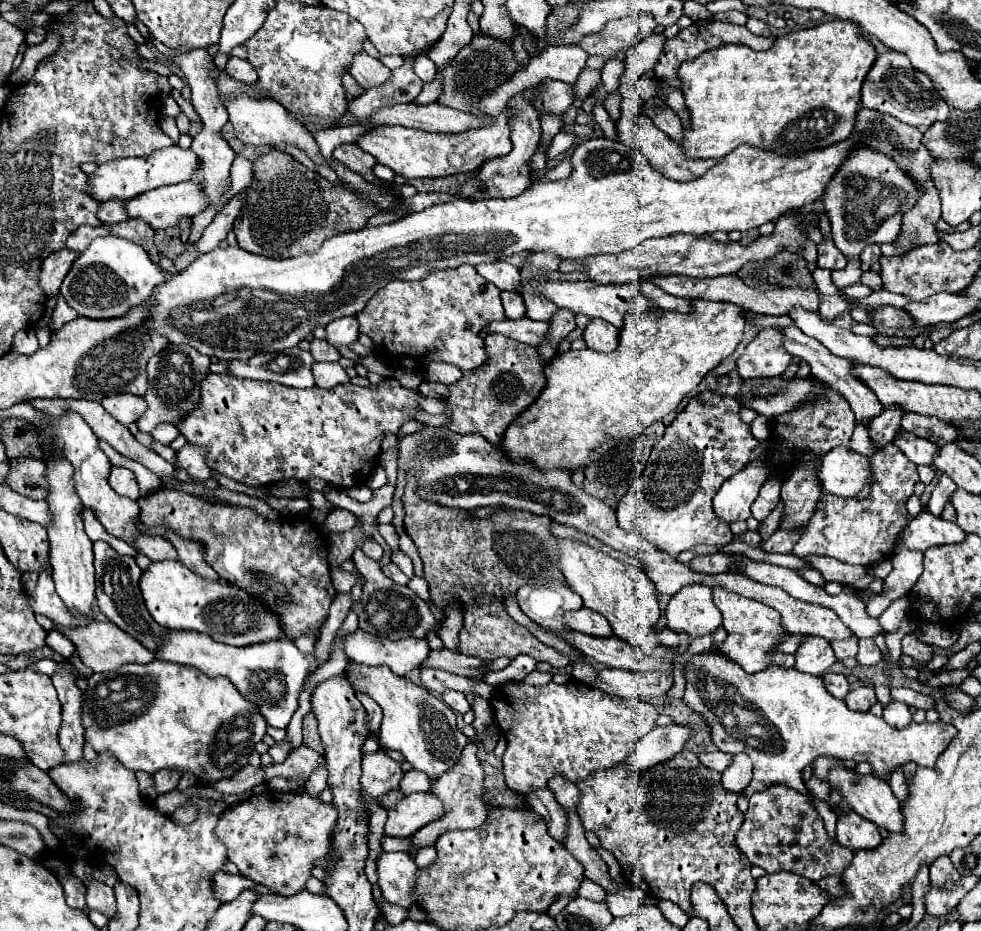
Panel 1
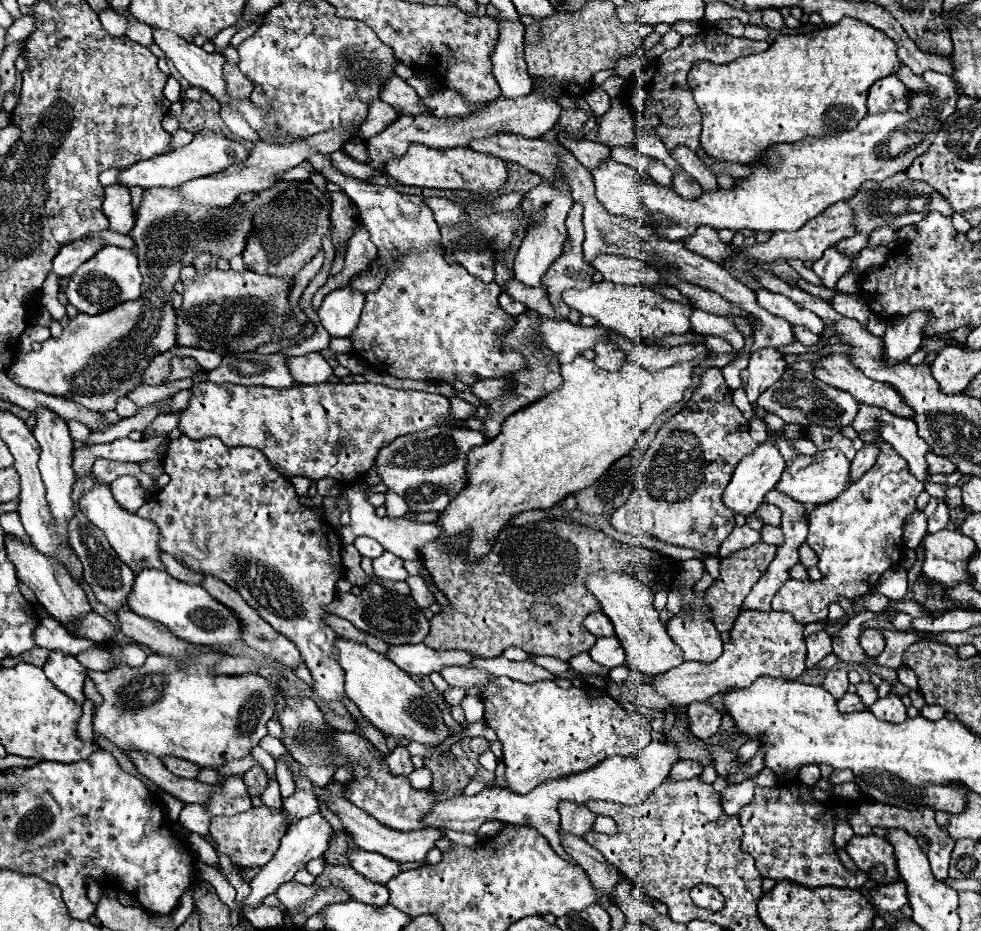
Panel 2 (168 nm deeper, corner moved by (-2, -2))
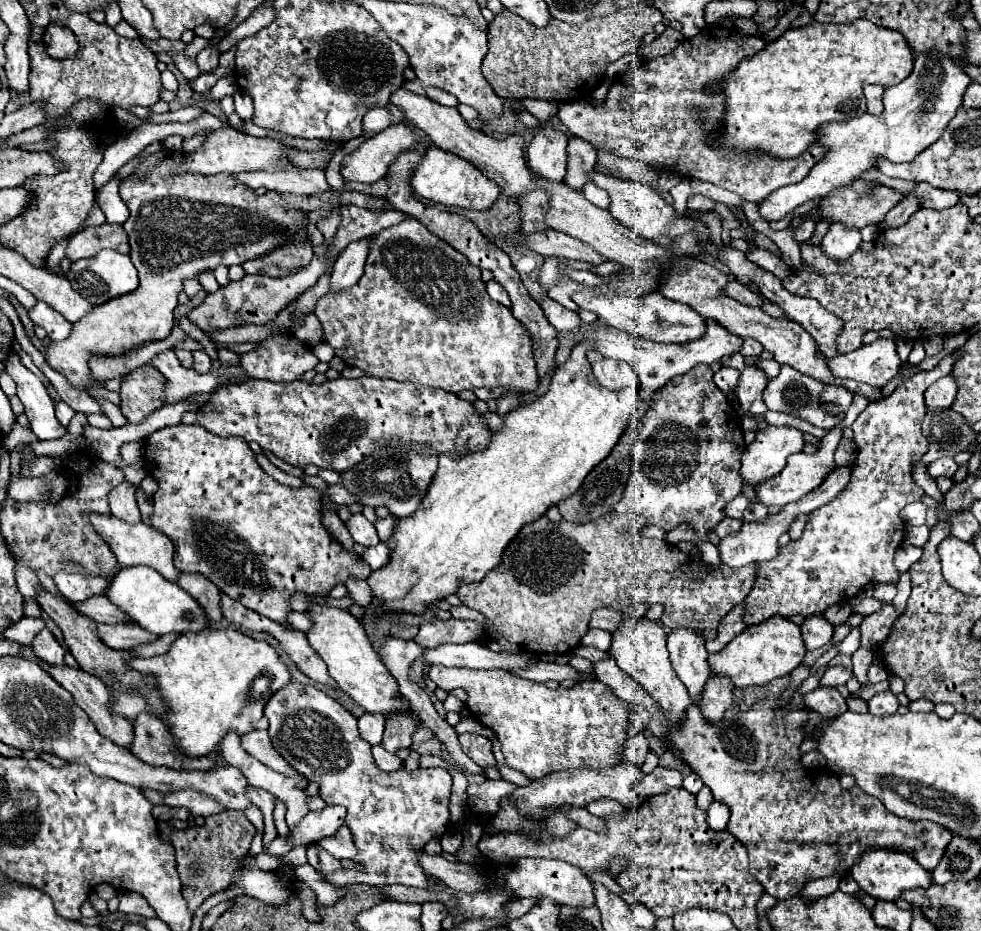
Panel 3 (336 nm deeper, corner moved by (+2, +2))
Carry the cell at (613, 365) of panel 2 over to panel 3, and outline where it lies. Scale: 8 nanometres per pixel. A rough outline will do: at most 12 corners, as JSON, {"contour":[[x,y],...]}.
{"contour":[[612,358],[592,364],[596,380],[610,390],[636,388],[636,372]]}

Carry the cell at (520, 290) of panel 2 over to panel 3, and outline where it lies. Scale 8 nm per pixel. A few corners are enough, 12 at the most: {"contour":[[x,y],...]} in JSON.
{"contour":[[542,296],[538,304],[556,330],[582,324],[576,312]]}

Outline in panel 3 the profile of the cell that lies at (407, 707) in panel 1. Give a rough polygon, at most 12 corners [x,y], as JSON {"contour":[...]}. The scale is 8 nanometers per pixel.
{"contour":[[314,604],[308,642],[364,712],[410,712],[364,626]]}

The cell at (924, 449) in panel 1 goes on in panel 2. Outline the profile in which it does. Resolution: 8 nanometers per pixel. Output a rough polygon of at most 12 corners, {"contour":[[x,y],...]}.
{"contour":[[934,452],[928,454],[930,474],[952,474],[956,466]]}

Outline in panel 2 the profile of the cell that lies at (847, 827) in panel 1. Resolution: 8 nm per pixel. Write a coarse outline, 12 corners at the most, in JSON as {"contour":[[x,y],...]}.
{"contour":[[854,836],[846,852],[858,870],[886,870],[878,886],[902,880],[894,848],[884,838]]}

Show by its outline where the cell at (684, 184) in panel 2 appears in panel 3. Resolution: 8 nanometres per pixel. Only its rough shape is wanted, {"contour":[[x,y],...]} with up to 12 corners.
{"contour":[[696,194],[688,198],[690,210],[712,210],[714,202]]}

